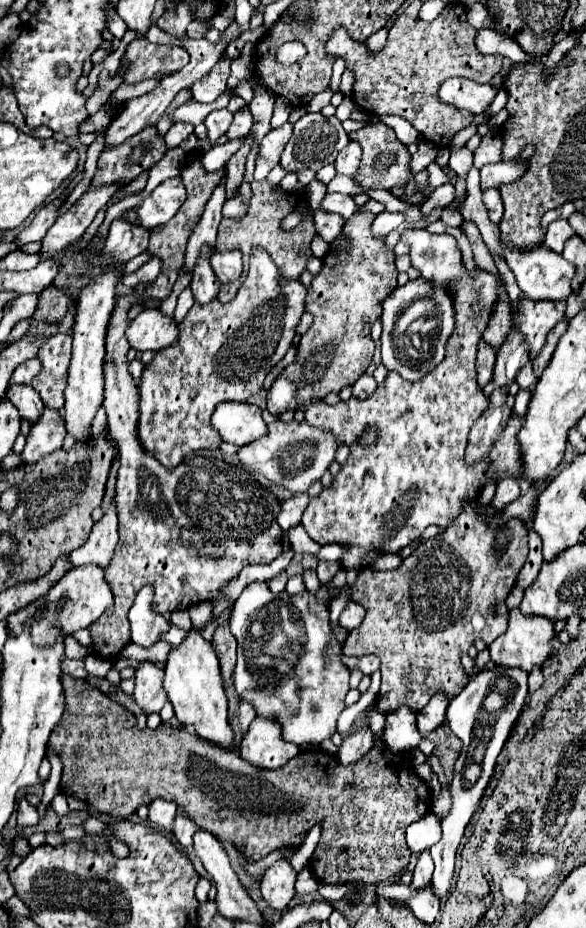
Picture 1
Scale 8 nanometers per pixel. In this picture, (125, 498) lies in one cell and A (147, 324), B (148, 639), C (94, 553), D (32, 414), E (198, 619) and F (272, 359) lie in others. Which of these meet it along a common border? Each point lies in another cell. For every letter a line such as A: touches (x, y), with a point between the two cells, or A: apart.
A: touches (125, 335)
B: touches (129, 610)
C: touches (117, 533)
D: apart
E: touches (198, 603)
F: touches (140, 441)

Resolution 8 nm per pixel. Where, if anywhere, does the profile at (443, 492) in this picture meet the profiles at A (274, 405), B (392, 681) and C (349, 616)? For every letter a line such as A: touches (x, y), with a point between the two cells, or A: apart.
A: touches (313, 401)
B: touches (458, 512)
C: apart

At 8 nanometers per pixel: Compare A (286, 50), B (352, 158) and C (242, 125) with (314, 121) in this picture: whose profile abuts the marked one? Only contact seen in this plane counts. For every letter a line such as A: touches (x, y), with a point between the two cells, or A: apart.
A: apart
B: touches (341, 149)
C: apart

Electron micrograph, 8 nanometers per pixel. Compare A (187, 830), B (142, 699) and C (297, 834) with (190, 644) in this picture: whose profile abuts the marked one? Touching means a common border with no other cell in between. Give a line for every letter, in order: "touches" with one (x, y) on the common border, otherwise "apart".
A: apart
B: touches (163, 684)
C: touches (205, 739)

